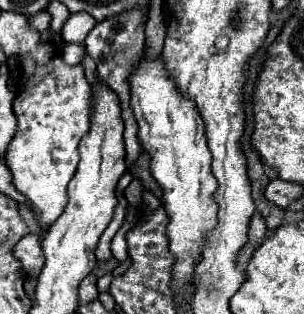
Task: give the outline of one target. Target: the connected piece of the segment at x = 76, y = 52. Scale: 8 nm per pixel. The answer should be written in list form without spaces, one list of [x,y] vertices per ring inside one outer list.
[[[66,44],[63,46],[61,54],[65,63],[76,65],[81,63],[85,54],[85,47],[80,44]]]

